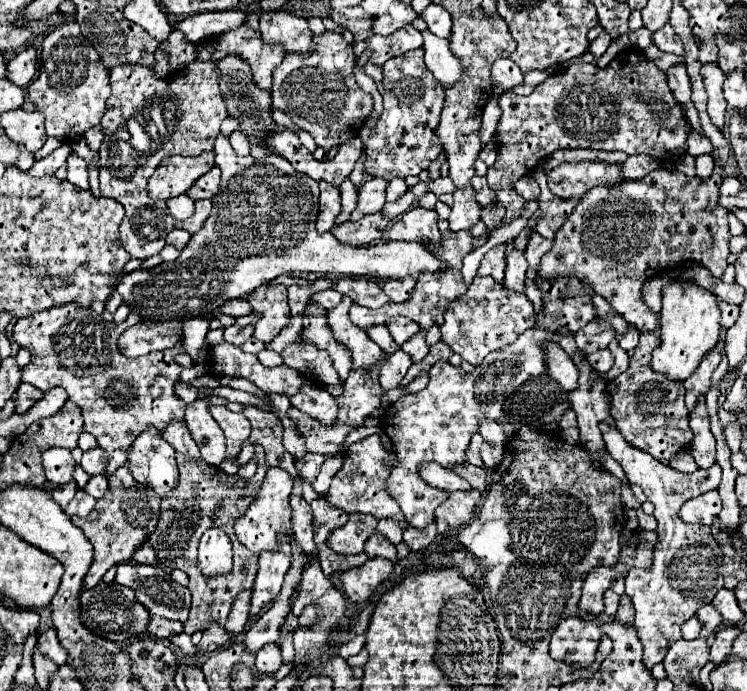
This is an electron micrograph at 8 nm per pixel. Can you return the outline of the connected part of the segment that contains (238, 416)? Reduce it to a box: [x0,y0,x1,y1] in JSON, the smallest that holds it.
[210,407,250,459]

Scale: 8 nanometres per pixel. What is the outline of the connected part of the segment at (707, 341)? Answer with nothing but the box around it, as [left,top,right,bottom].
[652,279,720,379]

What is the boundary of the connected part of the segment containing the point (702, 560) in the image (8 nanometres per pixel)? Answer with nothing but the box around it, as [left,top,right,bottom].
[600,423,724,669]

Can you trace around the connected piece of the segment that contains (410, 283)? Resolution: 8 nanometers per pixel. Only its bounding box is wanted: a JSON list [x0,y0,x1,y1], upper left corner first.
[382,277,416,303]

